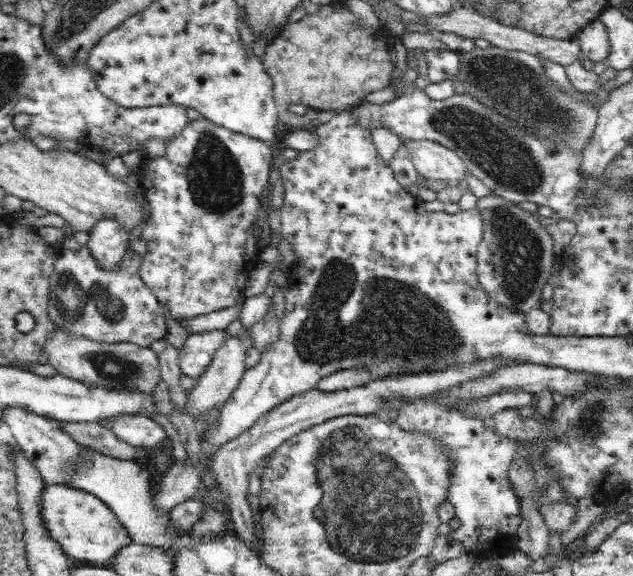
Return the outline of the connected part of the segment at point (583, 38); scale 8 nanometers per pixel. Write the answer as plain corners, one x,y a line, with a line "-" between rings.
600,19
584,26
576,37
580,51
593,63
606,63
609,54
609,35
606,26

